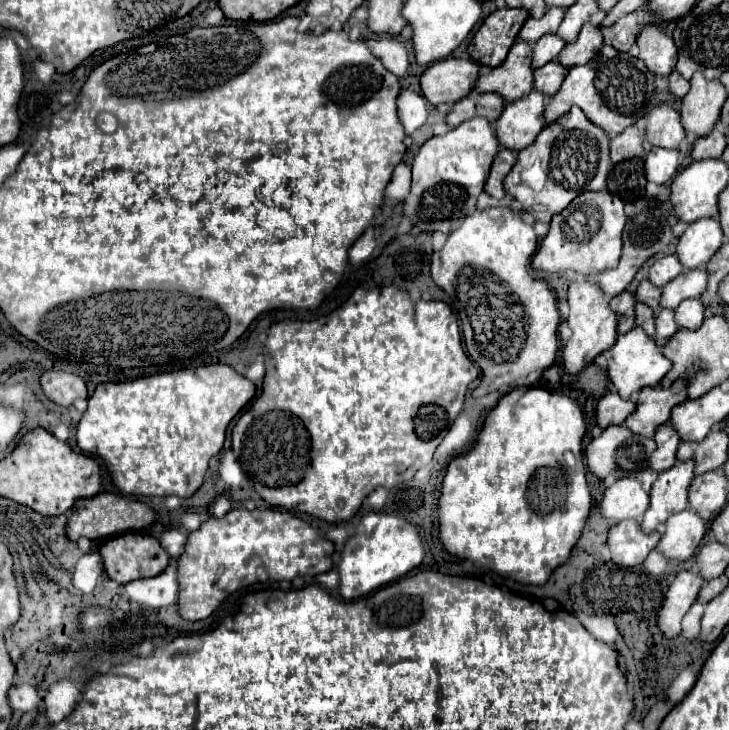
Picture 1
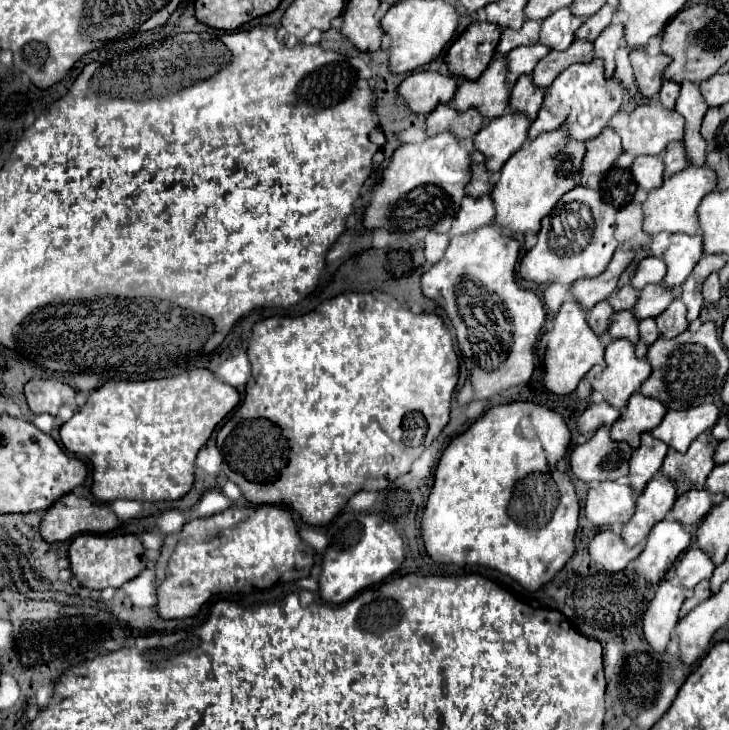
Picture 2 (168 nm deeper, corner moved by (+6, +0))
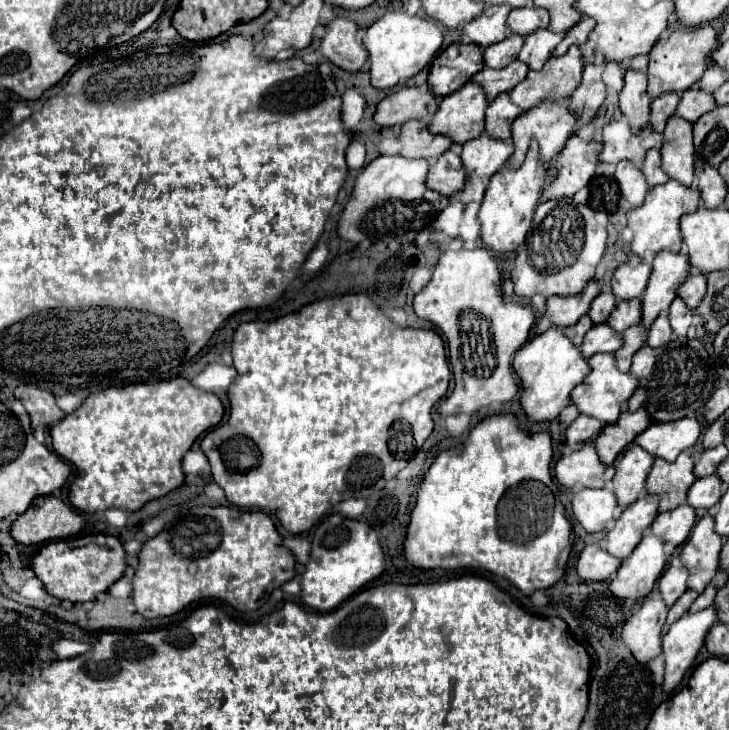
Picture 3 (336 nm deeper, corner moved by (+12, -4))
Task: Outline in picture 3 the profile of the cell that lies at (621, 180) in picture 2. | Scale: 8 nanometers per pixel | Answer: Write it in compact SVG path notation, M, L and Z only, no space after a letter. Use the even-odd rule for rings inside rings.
M594 176L590 182L590 196L588 196L588 206L598 212L614 214L618 210L618 200L620 200L620 188L614 178L604 176Z

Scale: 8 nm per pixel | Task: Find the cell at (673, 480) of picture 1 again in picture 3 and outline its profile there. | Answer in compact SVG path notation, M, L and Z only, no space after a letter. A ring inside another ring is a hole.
M646 492L634 504L630 504L620 518L614 522L614 528L606 534L608 538L608 552L616 558L628 558L632 550L638 546L642 536L652 526L658 514L660 498L656 494Z

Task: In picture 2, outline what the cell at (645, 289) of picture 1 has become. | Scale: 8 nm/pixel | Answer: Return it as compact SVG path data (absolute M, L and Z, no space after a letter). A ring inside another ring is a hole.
M630 284L616 290L612 296L606 298L614 310L632 310L638 300L638 290L634 290Z

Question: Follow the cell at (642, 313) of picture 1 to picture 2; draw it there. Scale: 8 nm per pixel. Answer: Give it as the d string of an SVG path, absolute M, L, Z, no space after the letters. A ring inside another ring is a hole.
M630 310L614 312L610 316L610 330L606 330L606 332L608 332L610 340L626 338L630 342L638 342L638 320L632 316Z

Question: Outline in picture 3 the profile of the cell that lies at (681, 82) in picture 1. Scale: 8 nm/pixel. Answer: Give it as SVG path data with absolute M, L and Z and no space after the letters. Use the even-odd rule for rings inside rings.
M666 92L662 96L658 96L654 102L652 102L652 114L650 114L650 126L654 130L660 130L664 132L664 126L666 126L666 120L670 118L672 112L676 112L676 106L680 102L680 96L676 92Z

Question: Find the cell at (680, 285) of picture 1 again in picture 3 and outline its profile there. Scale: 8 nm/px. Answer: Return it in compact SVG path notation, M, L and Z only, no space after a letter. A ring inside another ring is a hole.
M640 298L622 300L620 304L616 304L612 318L608 318L608 324L616 328L618 332L624 332L626 328L640 324L640 322L642 322L642 300Z

